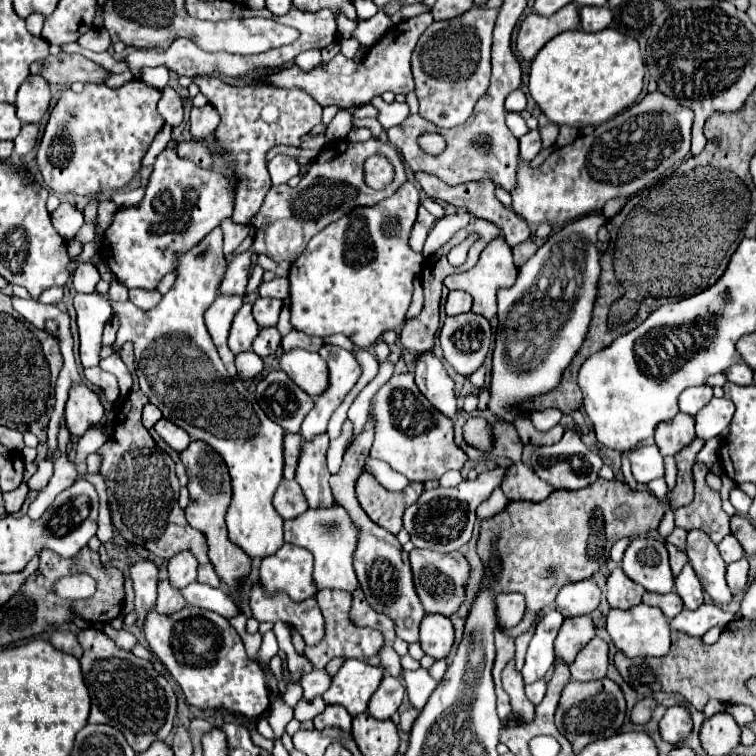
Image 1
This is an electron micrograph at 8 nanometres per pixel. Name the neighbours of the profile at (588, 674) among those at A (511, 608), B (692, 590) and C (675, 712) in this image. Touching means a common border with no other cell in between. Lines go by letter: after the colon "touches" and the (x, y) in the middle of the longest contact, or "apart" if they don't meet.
A: apart
B: apart
C: apart

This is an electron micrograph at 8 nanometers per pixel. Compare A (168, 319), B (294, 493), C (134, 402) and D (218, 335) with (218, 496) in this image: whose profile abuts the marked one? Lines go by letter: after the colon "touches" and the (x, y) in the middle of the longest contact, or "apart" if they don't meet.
A: touches (231, 494)
B: apart
C: touches (207, 546)
D: apart

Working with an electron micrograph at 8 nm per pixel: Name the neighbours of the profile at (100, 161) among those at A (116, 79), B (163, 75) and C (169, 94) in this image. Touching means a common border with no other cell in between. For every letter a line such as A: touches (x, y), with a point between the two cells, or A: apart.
A: touches (117, 86)
B: touches (149, 85)
C: touches (158, 110)

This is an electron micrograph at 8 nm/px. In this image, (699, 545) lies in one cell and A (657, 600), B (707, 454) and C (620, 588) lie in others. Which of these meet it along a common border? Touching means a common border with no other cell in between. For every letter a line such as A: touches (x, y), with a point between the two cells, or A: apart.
A: apart
B: apart
C: apart

